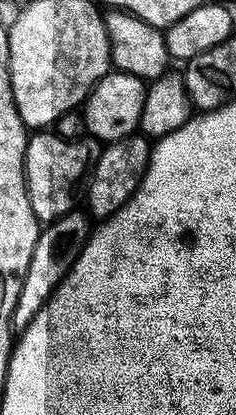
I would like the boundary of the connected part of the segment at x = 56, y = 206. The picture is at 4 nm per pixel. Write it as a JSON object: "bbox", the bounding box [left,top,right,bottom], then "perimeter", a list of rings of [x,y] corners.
{"bbox":[26,130,103,222],"perimeter":[[[38,130],[26,141],[26,189],[28,202],[32,202],[32,210],[40,222],[58,220],[64,214],[75,211],[77,202],[83,195],[84,189],[94,173],[96,162],[100,158],[103,145],[93,138],[81,140],[65,140],[50,130]]]}

